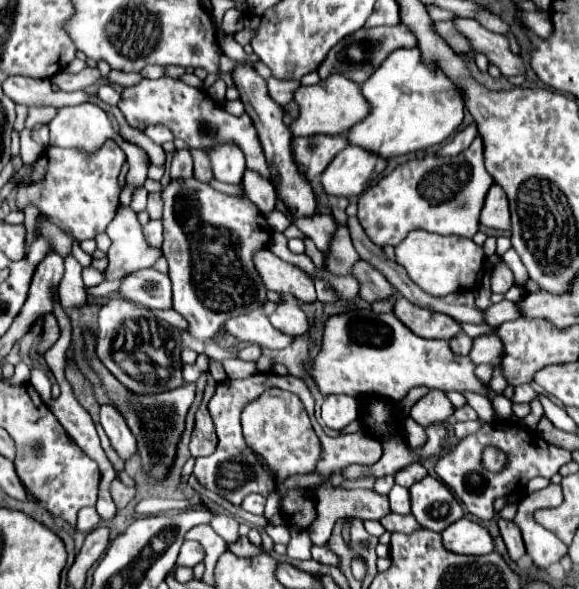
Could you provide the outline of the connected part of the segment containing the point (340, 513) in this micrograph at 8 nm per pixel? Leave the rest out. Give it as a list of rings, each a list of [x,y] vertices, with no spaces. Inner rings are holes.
[[[316,487],[316,519],[308,533],[314,545],[326,545],[330,531],[340,517],[356,517],[362,521],[380,521],[390,513],[388,499],[376,491],[352,489],[344,491],[340,487]]]

